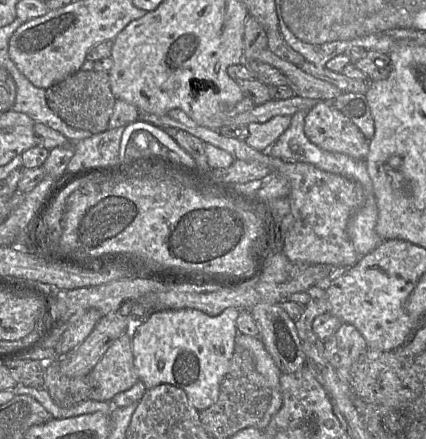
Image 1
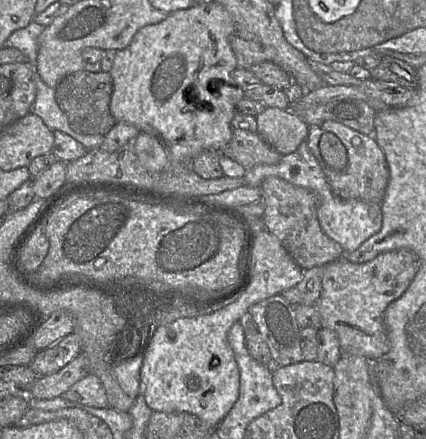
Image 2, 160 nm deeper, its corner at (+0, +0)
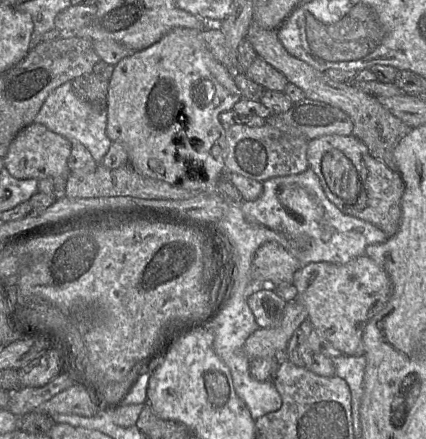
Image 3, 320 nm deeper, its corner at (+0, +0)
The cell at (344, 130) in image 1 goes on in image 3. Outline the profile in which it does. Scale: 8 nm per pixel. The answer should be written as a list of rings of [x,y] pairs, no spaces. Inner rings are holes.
[[[324,135],[309,140],[309,167],[319,178],[326,197],[344,214],[371,223],[387,236],[393,237],[400,228],[401,199],[405,185],[397,171],[392,171],[369,152],[355,136]]]

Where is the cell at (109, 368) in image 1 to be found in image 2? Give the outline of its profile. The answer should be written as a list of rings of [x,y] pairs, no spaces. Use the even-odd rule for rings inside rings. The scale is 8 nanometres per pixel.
[[[92,373],[73,384],[62,397],[98,409],[109,407],[104,386]]]

